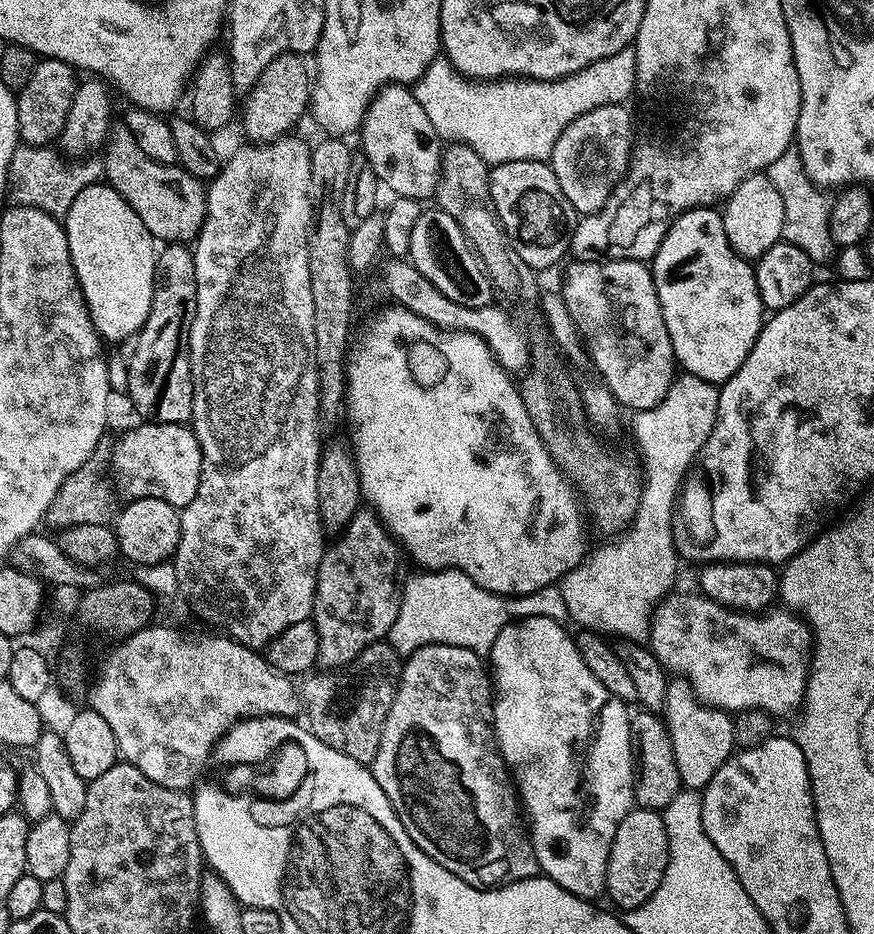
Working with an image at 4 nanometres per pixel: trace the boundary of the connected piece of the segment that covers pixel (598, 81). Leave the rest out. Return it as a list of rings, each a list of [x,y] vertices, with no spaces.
[[[629,46],[618,50],[618,54],[610,54],[610,58],[602,58],[573,76],[563,76],[561,80],[529,80],[527,78],[501,78],[487,82],[477,82],[460,75],[453,69],[446,58],[438,58],[430,62],[430,66],[422,73],[414,85],[418,98],[418,106],[426,110],[426,118],[430,118],[430,126],[445,141],[459,142],[470,146],[474,154],[481,156],[489,166],[502,162],[518,162],[519,160],[547,161],[554,150],[554,142],[582,114],[594,110],[598,106],[624,104],[631,98],[636,86],[636,49]]]

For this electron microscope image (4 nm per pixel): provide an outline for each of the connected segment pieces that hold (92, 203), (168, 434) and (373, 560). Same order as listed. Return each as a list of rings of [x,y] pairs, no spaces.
[[[99,182],[77,191],[71,197],[70,203],[64,213],[66,214],[62,216],[62,223],[64,233],[68,239],[68,245],[70,246],[70,262],[74,266],[74,274],[80,283],[80,292],[84,295],[84,305],[88,307],[88,316],[94,322],[97,334],[99,334],[101,341],[104,342],[109,342],[108,340],[131,341],[150,314],[150,302],[156,289],[157,241],[153,240],[150,230],[146,230],[146,226],[142,226],[142,218],[138,218],[138,214],[134,214],[134,210],[130,210],[130,202],[126,202],[126,198],[122,198],[122,194],[118,194],[118,190],[114,190],[107,182]]]
[[[140,422],[120,441],[115,441],[110,464],[113,469],[116,467],[115,487],[120,487],[128,500],[158,498],[179,510],[191,502],[194,494],[198,494],[202,454],[198,438],[188,424]]]
[[[371,510],[356,511],[343,532],[333,540],[336,541],[333,544],[331,541],[325,547],[322,562],[318,566],[316,593],[310,619],[318,630],[317,665],[324,670],[344,670],[351,660],[358,658],[358,654],[366,650],[366,646],[381,643],[394,626],[394,618],[398,618],[402,587],[402,575],[400,576],[402,549],[396,537],[381,524],[380,517]]]

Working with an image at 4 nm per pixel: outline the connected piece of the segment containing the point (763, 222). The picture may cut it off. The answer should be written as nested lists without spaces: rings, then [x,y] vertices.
[[[766,174],[748,176],[743,180],[728,199],[723,201],[722,215],[724,229],[730,246],[737,255],[744,257],[749,262],[760,259],[770,246],[781,243],[784,234],[784,207],[782,194],[774,190],[774,182]]]

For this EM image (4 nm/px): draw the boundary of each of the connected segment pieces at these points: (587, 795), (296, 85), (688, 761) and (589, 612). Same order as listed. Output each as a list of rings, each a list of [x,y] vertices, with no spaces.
[[[527,616],[525,620],[514,620],[494,638],[494,646],[490,653],[490,679],[494,685],[494,703],[492,706],[492,722],[496,730],[496,744],[500,748],[500,756],[508,765],[509,773],[516,785],[518,799],[526,813],[526,824],[530,829],[534,854],[540,863],[540,872],[548,876],[562,890],[570,890],[570,894],[581,896],[583,900],[595,901],[596,896],[603,897],[606,889],[606,870],[610,858],[610,846],[614,842],[614,834],[618,834],[618,826],[622,826],[622,818],[632,811],[636,804],[634,782],[636,773],[632,758],[632,743],[630,742],[630,711],[629,705],[619,700],[594,674],[590,674],[590,666],[582,662],[582,654],[578,650],[573,633],[564,629],[565,625],[558,620],[542,618],[541,616]]]
[[[287,52],[266,70],[254,82],[254,86],[246,93],[242,100],[242,116],[244,112],[244,132],[249,136],[249,141],[263,146],[278,140],[282,136],[289,135],[292,128],[300,120],[300,115],[307,113],[310,108],[310,68],[304,65],[303,55]]]
[[[672,678],[666,690],[662,719],[668,728],[681,785],[688,790],[704,789],[736,748],[733,717],[720,708],[701,704],[687,680]]]
[[[680,374],[672,381],[658,406],[633,415],[632,436],[636,439],[636,448],[640,451],[641,458],[644,459],[640,501],[634,518],[623,532],[611,537],[612,544],[606,545],[605,548],[593,547],[584,563],[565,574],[558,584],[562,590],[562,598],[566,598],[569,617],[573,621],[576,619],[581,624],[581,629],[595,630],[609,637],[620,636],[616,638],[623,638],[628,642],[640,642],[647,637],[652,609],[674,588],[672,579],[676,576],[678,553],[676,545],[672,543],[672,517],[678,503],[680,486],[714,430],[719,397],[720,390],[717,385],[697,376]]]

